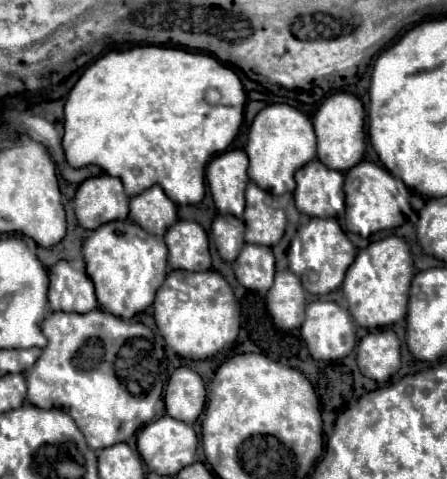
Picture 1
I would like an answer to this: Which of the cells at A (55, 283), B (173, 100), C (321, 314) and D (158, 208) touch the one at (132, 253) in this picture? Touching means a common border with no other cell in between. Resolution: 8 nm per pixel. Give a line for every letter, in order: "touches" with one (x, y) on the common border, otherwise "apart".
A: touches (93, 285)
B: apart
C: apart
D: touches (144, 229)

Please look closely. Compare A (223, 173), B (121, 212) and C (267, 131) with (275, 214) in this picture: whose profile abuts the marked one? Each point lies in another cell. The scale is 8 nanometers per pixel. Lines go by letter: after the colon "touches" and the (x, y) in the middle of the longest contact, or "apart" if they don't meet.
A: touches (245, 199)
B: apart
C: touches (265, 190)

